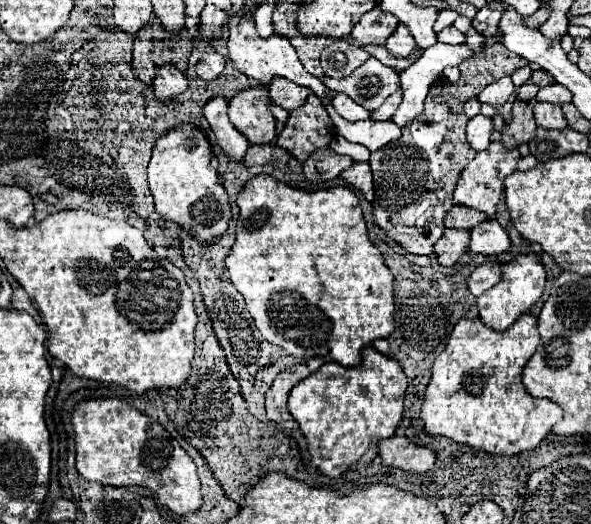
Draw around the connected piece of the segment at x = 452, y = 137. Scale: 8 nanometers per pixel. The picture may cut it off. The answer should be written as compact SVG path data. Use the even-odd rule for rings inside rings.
M494 43L492 47L482 49L470 61L464 61L460 65L460 79L458 83L434 83L426 97L426 109L420 117L410 121L410 125L402 127L402 135L396 141L390 141L386 147L374 151L370 155L370 169L374 175L374 221L376 225L398 245L402 245L406 251L414 255L428 255L434 257L434 243L442 237L444 231L444 215L452 207L452 191L458 179L458 173L464 169L466 163L470 163L476 155L476 151L466 141L466 123L468 117L464 113L464 103L472 97L476 97L486 85L512 75L518 67L528 65L524 57L518 57L516 53L510 53L502 43Z

